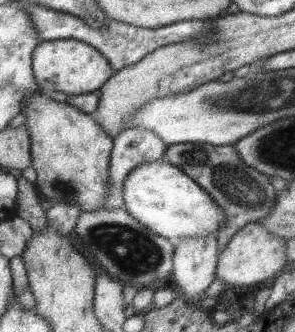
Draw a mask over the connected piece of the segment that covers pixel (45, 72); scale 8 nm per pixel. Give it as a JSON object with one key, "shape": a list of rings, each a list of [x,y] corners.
{"shape":[[[44,40],[36,44],[31,55],[31,70],[38,88],[43,93],[63,92],[66,95],[97,91],[110,78],[113,70],[98,50],[81,40]]]}

